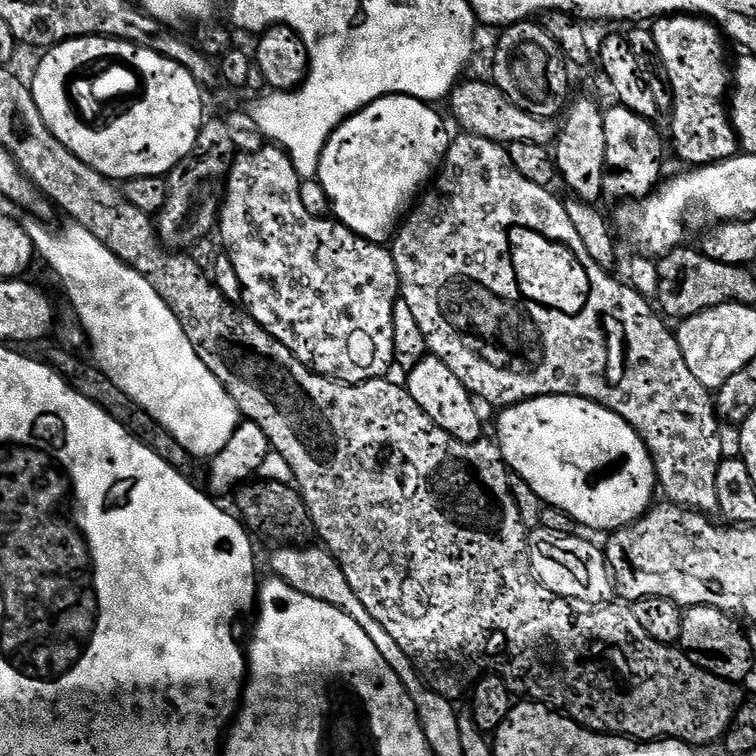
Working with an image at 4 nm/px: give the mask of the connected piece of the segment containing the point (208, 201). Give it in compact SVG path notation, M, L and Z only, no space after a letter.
M209 119L200 131L190 159L184 160L169 172L166 206L158 213L158 235L161 245L169 250L192 250L199 240L215 233L224 206L225 184L237 155L230 130L223 119Z

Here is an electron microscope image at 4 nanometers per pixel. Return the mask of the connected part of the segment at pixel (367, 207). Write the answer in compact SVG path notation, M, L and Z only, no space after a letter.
M383 96L374 102L370 102L370 106L366 106L361 112L355 112L355 114L349 116L347 120L343 120L334 130L332 137L326 142L326 146L320 155L320 175L318 181L321 186L325 188L325 192L328 195L331 204L331 215L335 217L339 223L347 226L351 232L362 237L362 239L369 240L375 244L387 245L389 241L395 237L402 221L407 217L410 209L417 203L422 189L439 173L445 158L448 156L450 131L448 132L447 126L444 125L443 118L432 108L435 107L433 107L431 103L419 100L413 96Z

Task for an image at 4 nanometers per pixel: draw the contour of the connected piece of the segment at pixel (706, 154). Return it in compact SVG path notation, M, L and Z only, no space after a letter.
M677 14L675 16L662 16L659 17L651 25L652 33L654 34L654 42L656 43L655 55L660 56L660 60L664 63L663 75L666 77L669 88L672 89L672 107L670 115L672 115L672 140L670 136L670 144L676 147L676 152L685 160L685 165L688 166L703 166L705 164L717 164L723 160L728 160L732 156L737 155L738 152L738 137L736 129L732 126L732 117L729 109L726 107L726 97L730 92L730 64L724 61L724 42L725 37L722 35L721 29L717 27L713 21L703 16L693 16L691 14Z

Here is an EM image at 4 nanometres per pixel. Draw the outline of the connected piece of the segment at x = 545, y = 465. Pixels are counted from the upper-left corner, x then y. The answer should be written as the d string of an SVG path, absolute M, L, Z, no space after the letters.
M539 396L533 400L523 400L521 404L507 405L497 415L494 421L495 428L495 439L499 443L509 469L515 475L523 478L526 486L530 486L530 490L534 490L534 494L538 494L538 498L544 501L547 507L562 510L570 518L574 518L586 526L594 526L594 530L602 530L611 534L620 528L630 526L635 520L641 520L653 507L654 501L657 499L657 497L655 498L655 496L658 496L656 463L653 462L652 455L648 453L648 447L642 442L642 438L634 430L634 426L630 426L630 422L626 422L626 418L614 414L614 410L606 410L606 406L595 404L586 398L578 398L577 396Z

